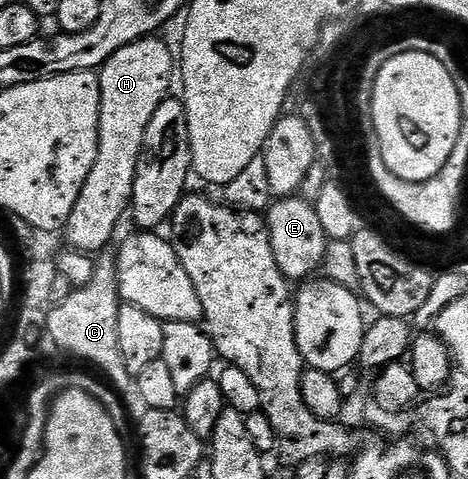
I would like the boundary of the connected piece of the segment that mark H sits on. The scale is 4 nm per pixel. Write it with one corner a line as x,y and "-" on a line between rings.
155,35
142,37
140,41
121,47
98,70
101,101
97,159
71,208
69,219
63,223
63,241
68,248
92,255
102,252
101,249
112,239
117,223
130,208
145,127
152,121
160,103
166,100
171,72
177,69
170,47
159,39

